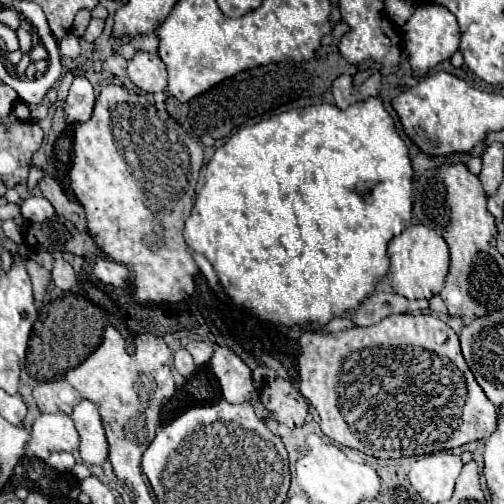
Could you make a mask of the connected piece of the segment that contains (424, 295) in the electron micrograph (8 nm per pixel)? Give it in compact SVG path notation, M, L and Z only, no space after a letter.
M423 224L409 226L401 236L391 240L387 250L391 260L389 280L397 294L405 296L407 300L419 300L430 299L433 294L441 292L449 268L449 248L447 242L439 234L435 234L435 230Z

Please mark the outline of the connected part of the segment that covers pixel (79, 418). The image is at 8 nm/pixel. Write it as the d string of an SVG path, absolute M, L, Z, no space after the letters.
M81 400L75 406L71 418L81 436L79 454L83 462L87 462L89 466L103 464L109 458L109 446L107 446L103 422L99 416L99 408L89 400Z

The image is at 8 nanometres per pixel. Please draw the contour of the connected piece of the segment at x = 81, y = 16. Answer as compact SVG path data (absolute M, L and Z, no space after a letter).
M79 10L79 14L75 16L75 28L73 28L73 32L75 32L79 38L83 36L83 32L85 32L85 28L87 28L89 20L91 20L89 10Z

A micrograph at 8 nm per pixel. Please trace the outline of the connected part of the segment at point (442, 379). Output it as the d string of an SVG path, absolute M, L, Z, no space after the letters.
M397 314L367 328L355 326L335 334L305 332L299 338L299 346L299 390L315 406L323 434L337 444L375 458L403 458L453 450L467 442L485 440L497 428L497 408L467 368L459 348L459 336L437 316Z

